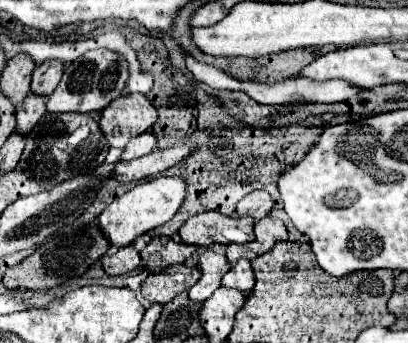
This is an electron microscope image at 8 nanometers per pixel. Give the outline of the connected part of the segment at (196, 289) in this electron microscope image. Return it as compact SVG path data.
M206 251L200 255L198 259L198 269L202 273L202 277L198 279L198 283L188 291L188 297L192 301L206 301L218 287L220 287L220 279L224 277L224 273L230 269L230 263L226 261L224 255L214 253L214 251Z

